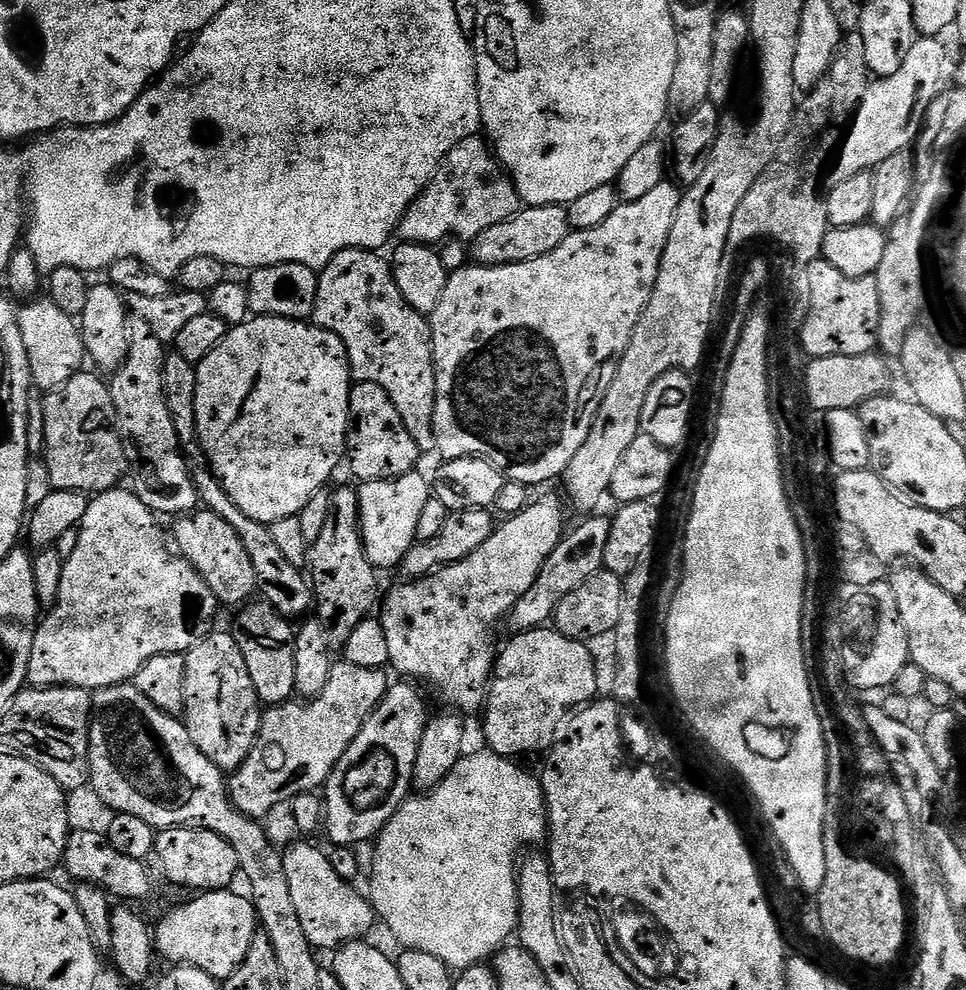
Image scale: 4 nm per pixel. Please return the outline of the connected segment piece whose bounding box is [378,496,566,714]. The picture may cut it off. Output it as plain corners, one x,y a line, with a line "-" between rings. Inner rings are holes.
544,496
541,500
533,499
527,508
523,508
517,516
509,516
497,527
496,531
490,534
490,538
486,538
486,542
482,542
482,546
478,546
478,550
474,550
474,554
470,554
466,558
462,558
462,562
454,562
450,566
440,568
433,572
431,576
422,576
419,578
408,578
397,588
392,588
388,592
388,597
383,597
382,603
378,608
378,619
382,630
386,630
386,646
390,650
389,665
394,669
397,668
401,672
401,677
411,678
413,681
421,682
425,680
442,699
445,700
449,709
455,710
460,714
469,714
468,712
479,713
483,709
485,699
488,694
488,685
492,669
494,667
494,648
492,652
492,627
499,622
500,619
507,617
513,606
518,602
518,598
522,598
522,594
526,594
526,590
530,590
530,586
534,586
534,578
538,578
538,574
542,570
542,566
546,562
546,558
550,558
550,554
554,554
554,550
560,544
560,539
566,534
564,528
564,504
565,501
559,500
556,496

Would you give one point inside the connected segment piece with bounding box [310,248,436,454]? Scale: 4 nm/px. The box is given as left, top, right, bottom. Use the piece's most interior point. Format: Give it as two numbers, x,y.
388,343

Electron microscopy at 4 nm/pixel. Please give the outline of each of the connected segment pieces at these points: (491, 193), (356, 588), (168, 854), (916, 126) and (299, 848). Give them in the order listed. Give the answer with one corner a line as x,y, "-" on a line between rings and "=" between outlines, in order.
477,134
458,142
458,146
446,154
432,181
400,220
398,236
406,244
429,246
440,246
453,238
471,242
482,234
482,230
506,222
506,218
520,211
521,207
522,201
512,177
496,159
487,139
=
355,487
340,488
331,493
326,523
322,525
322,534
318,534
318,538
310,546
306,568
314,589
315,619
319,620
329,646
333,650
343,649
346,638
350,638
350,633
358,627
358,622
369,619
378,604
378,572
364,553
360,533
360,493
=
165,828
157,831
155,859
160,859
160,868
172,884
180,888
196,888
197,893
218,892
233,887
232,879
240,872
238,854
226,838
201,828
=
918,38
914,46
910,46
906,62
902,62
894,74
873,79
869,83
839,145
840,161
832,172
832,184
846,182
846,178
854,178
854,174
872,172
878,162
883,162
915,141
924,126
924,115
930,102
934,102
942,90
940,75
944,72
944,48
939,42
936,38
=
292,844
283,849
284,869
286,870
286,883
290,886
290,899
294,902
298,913
298,922
302,922
302,930
311,942
313,949
329,948
335,950
343,944
360,942
372,927
377,927
378,917
372,908
372,901
367,899
363,891
355,887
355,883
338,878
334,866
330,862
325,849
315,848
312,844

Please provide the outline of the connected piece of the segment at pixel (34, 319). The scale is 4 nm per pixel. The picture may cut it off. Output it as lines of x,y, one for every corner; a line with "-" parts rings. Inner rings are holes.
36,298
23,306
24,309
19,309
17,322
29,359
32,383
47,394
66,386
66,382
70,382
70,378
77,376
85,367
86,353
80,326
73,316
58,310
58,306
54,306
50,299

